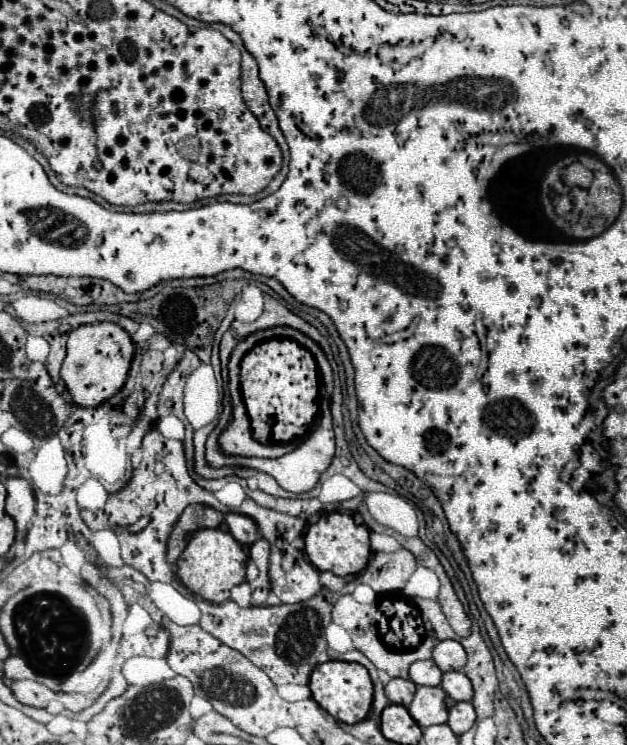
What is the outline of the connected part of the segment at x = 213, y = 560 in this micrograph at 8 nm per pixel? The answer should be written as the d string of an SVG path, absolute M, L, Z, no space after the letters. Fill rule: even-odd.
M204 528L190 538L184 554L180 556L178 578L192 594L208 602L220 604L230 598L230 590L234 586L246 582L246 562L248 556L242 544L236 542L230 532L224 532L220 528Z

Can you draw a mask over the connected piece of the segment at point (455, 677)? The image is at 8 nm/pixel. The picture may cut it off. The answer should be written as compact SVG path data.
M446 672L442 676L440 686L456 702L470 702L472 700L472 684L464 672Z

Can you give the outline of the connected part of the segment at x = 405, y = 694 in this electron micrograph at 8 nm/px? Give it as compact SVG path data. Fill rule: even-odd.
M392 678L386 684L386 696L392 704L400 704L400 706L408 706L414 698L416 692L416 684L412 680L402 680L402 678Z

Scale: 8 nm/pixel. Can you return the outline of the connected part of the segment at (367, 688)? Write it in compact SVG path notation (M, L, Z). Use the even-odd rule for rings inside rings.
M334 660L318 664L316 670L312 672L312 678L310 678L310 690L312 690L312 698L318 702L318 706L344 724L362 722L370 714L372 680L368 676L368 670L362 664L334 662Z

